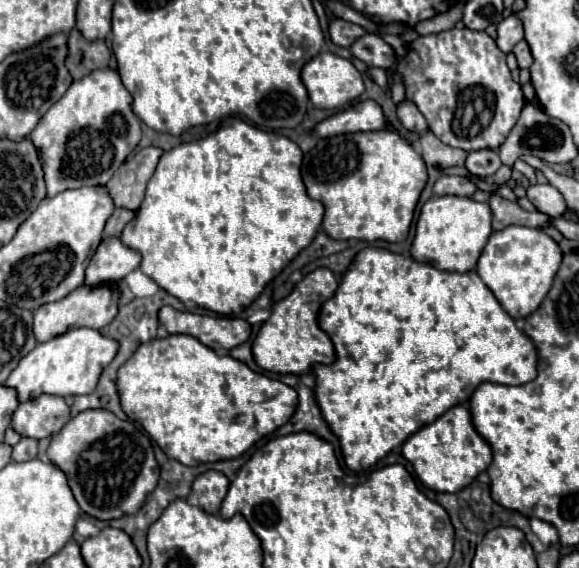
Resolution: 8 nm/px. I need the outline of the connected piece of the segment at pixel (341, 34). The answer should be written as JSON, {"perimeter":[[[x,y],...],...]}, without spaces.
{"perimeter":[[[334,19],[330,23],[330,39],[338,47],[350,47],[356,39],[360,39],[366,31],[360,25],[348,23],[344,19]]]}

